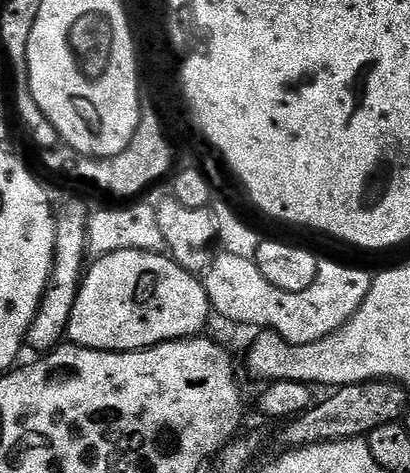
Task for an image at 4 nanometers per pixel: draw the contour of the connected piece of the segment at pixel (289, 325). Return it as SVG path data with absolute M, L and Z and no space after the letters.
M215 202L210 209L215 219L217 246L226 252L213 256L202 280L213 314L225 317L236 325L253 325L256 331L271 331L282 335L292 345L321 341L326 335L338 331L358 311L362 299L372 286L373 274L340 261L320 261L318 275L306 291L291 293L274 287L258 271L255 257L260 242L258 235L244 221L235 217L233 208L223 202Z

